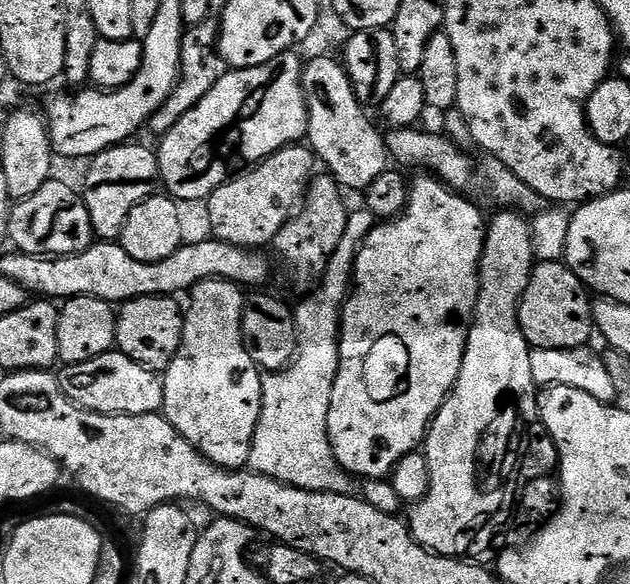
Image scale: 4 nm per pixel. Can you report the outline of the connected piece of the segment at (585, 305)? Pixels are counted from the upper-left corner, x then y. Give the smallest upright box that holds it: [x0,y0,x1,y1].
[519,262,596,351]

